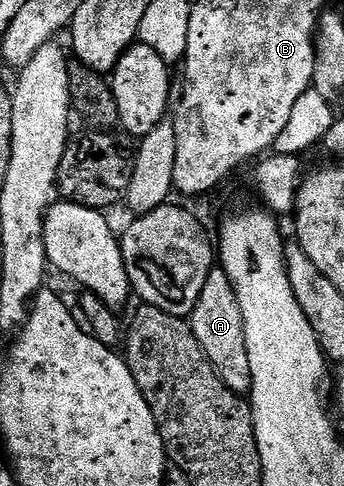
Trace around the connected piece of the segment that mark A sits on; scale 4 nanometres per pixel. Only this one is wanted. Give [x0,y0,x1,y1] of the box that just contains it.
[191,267,253,395]

